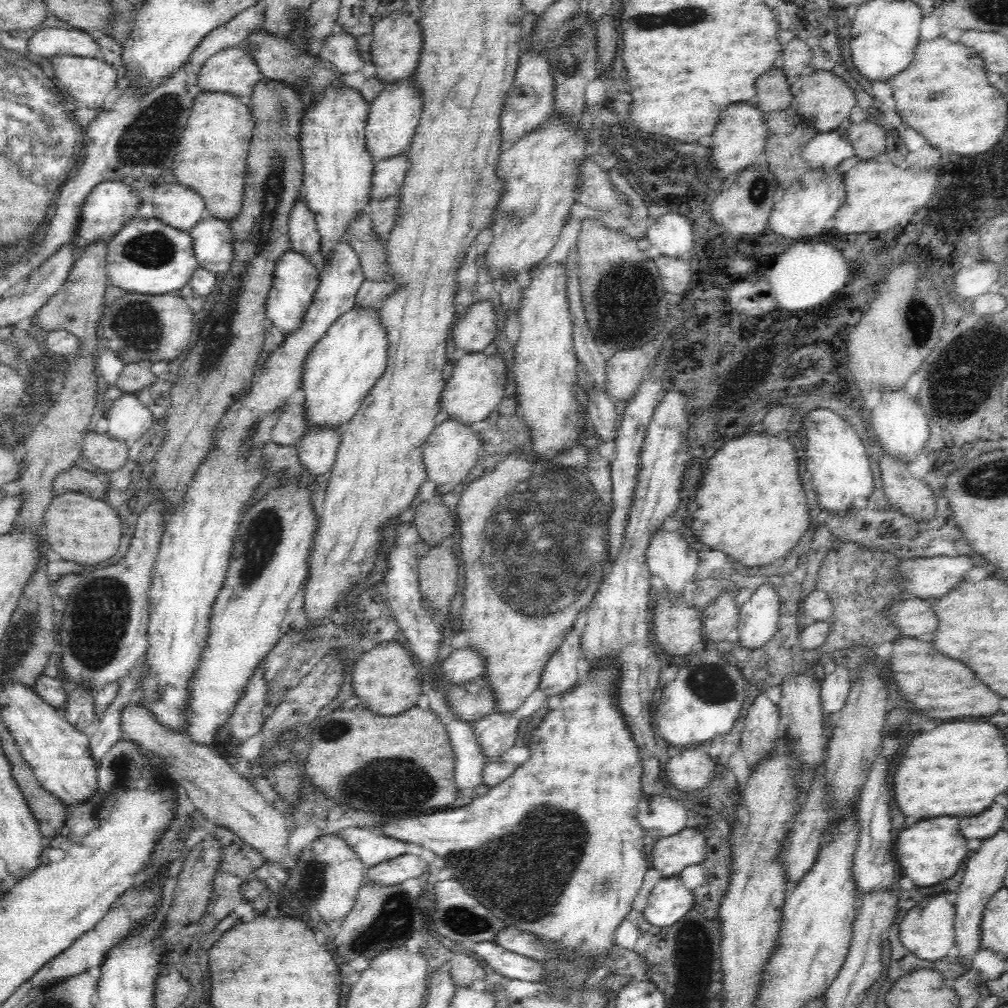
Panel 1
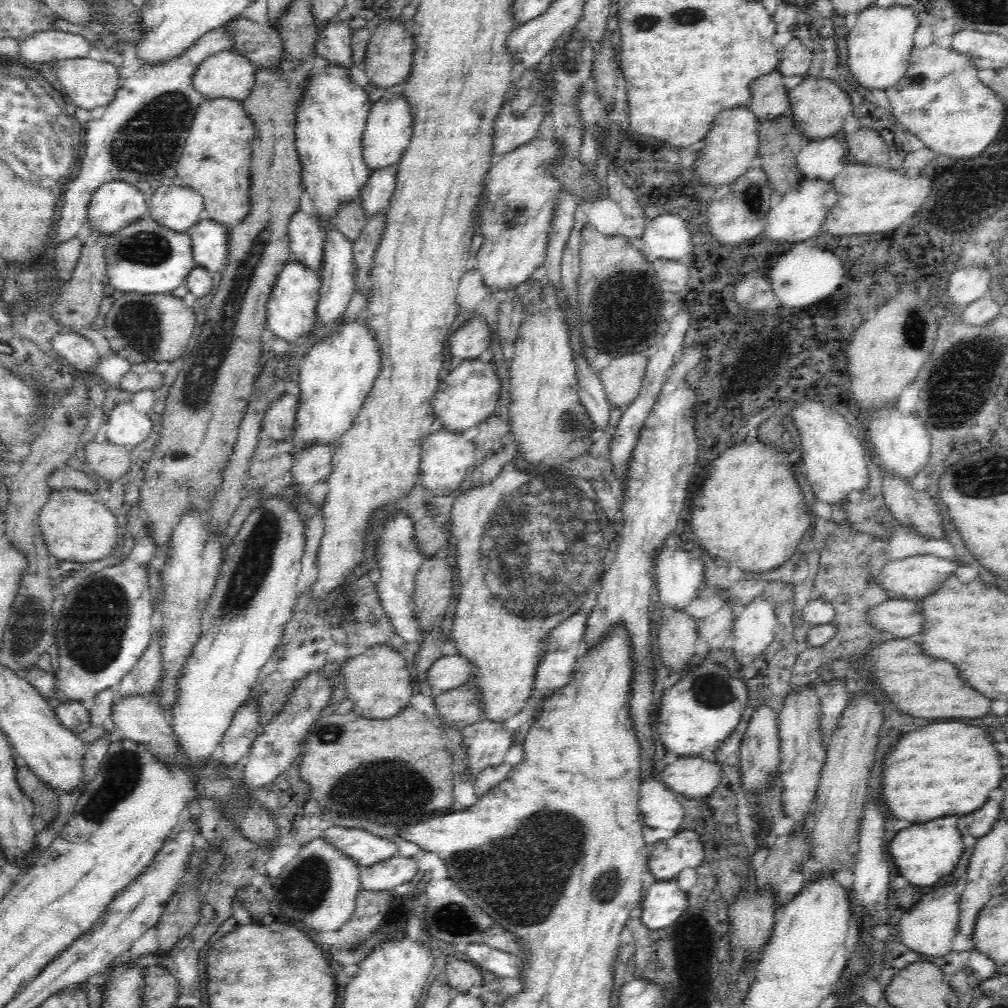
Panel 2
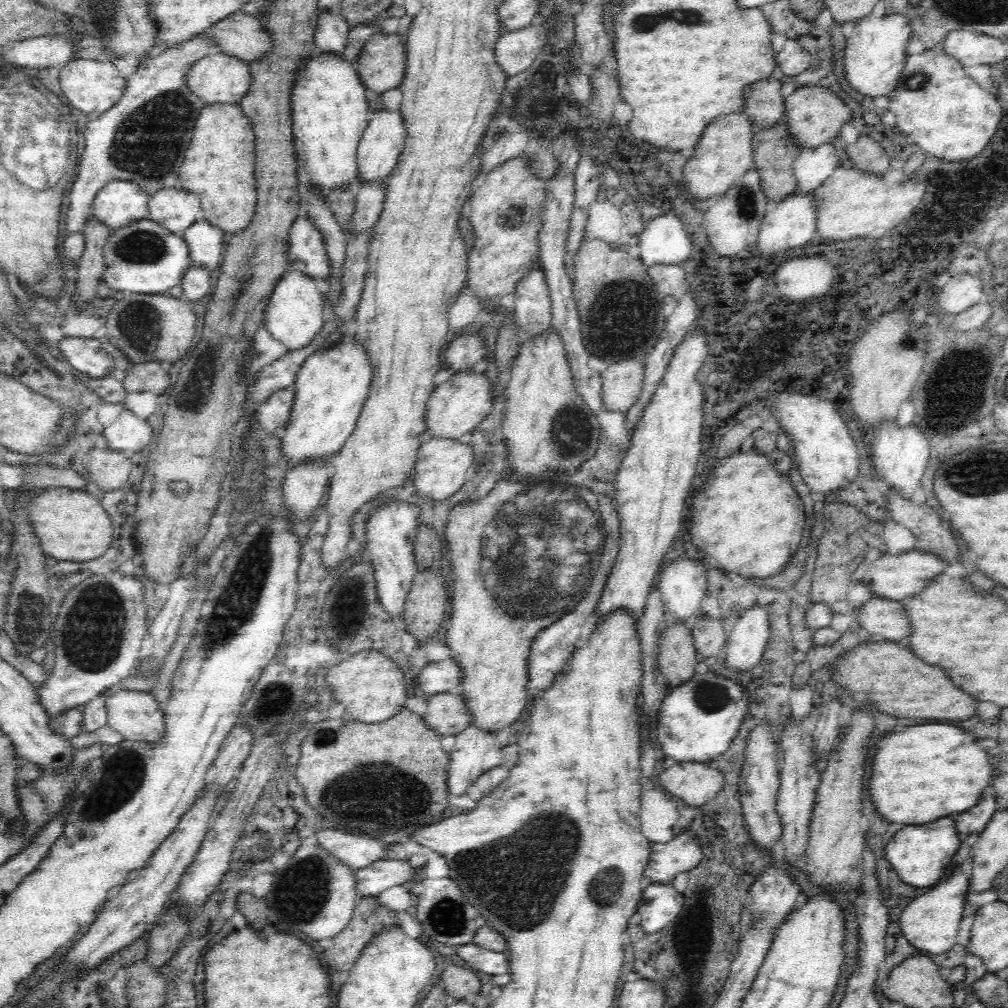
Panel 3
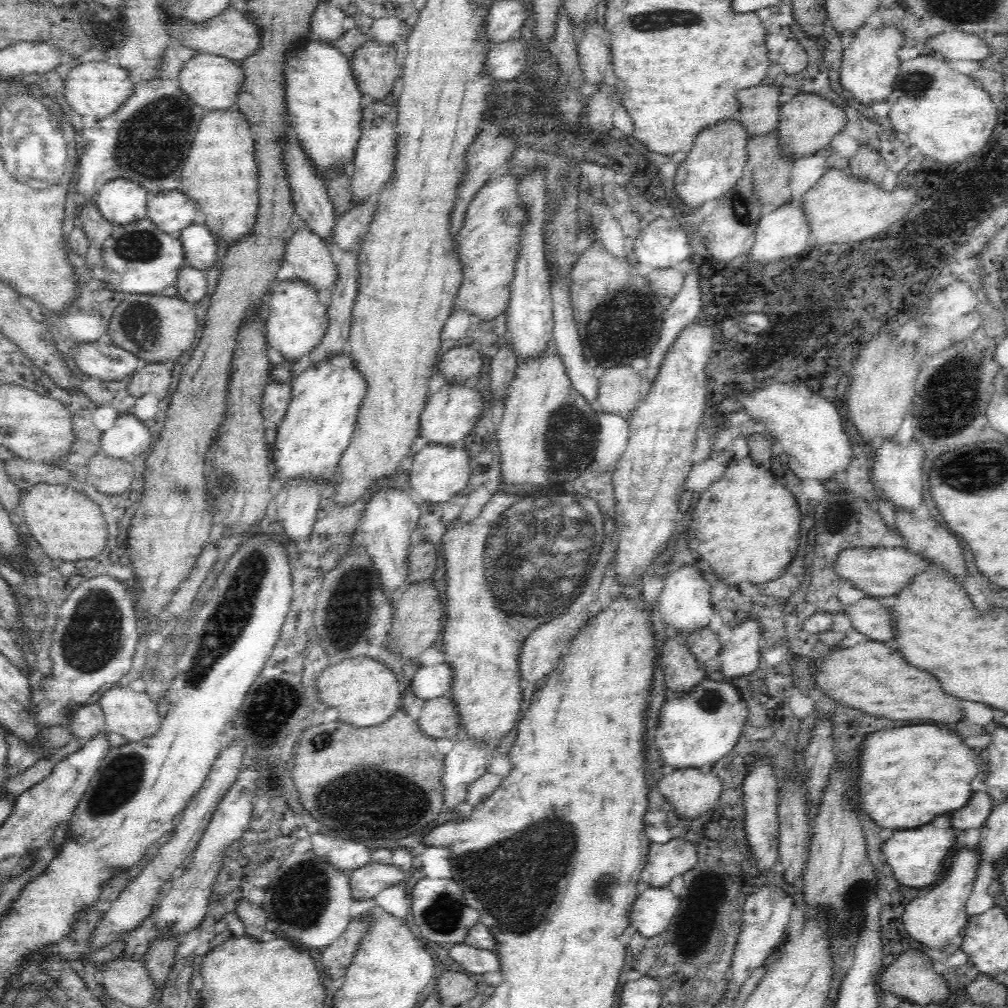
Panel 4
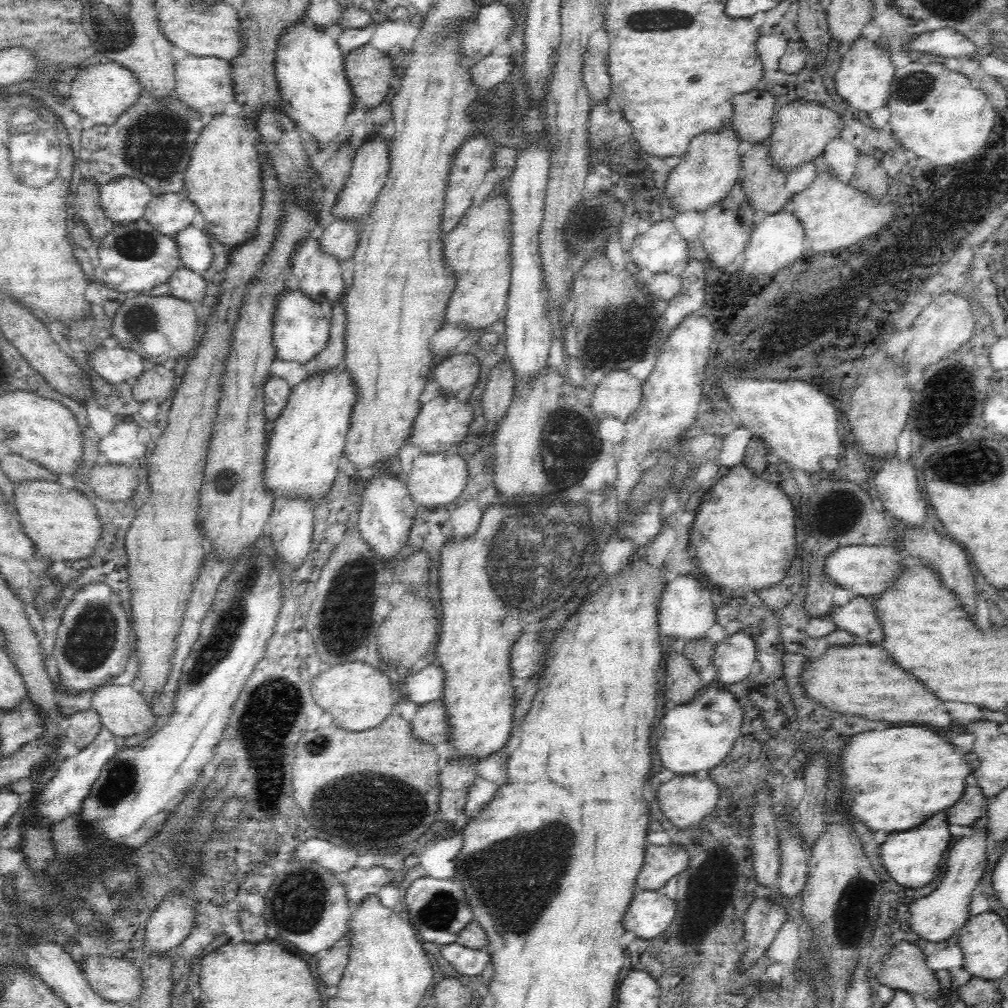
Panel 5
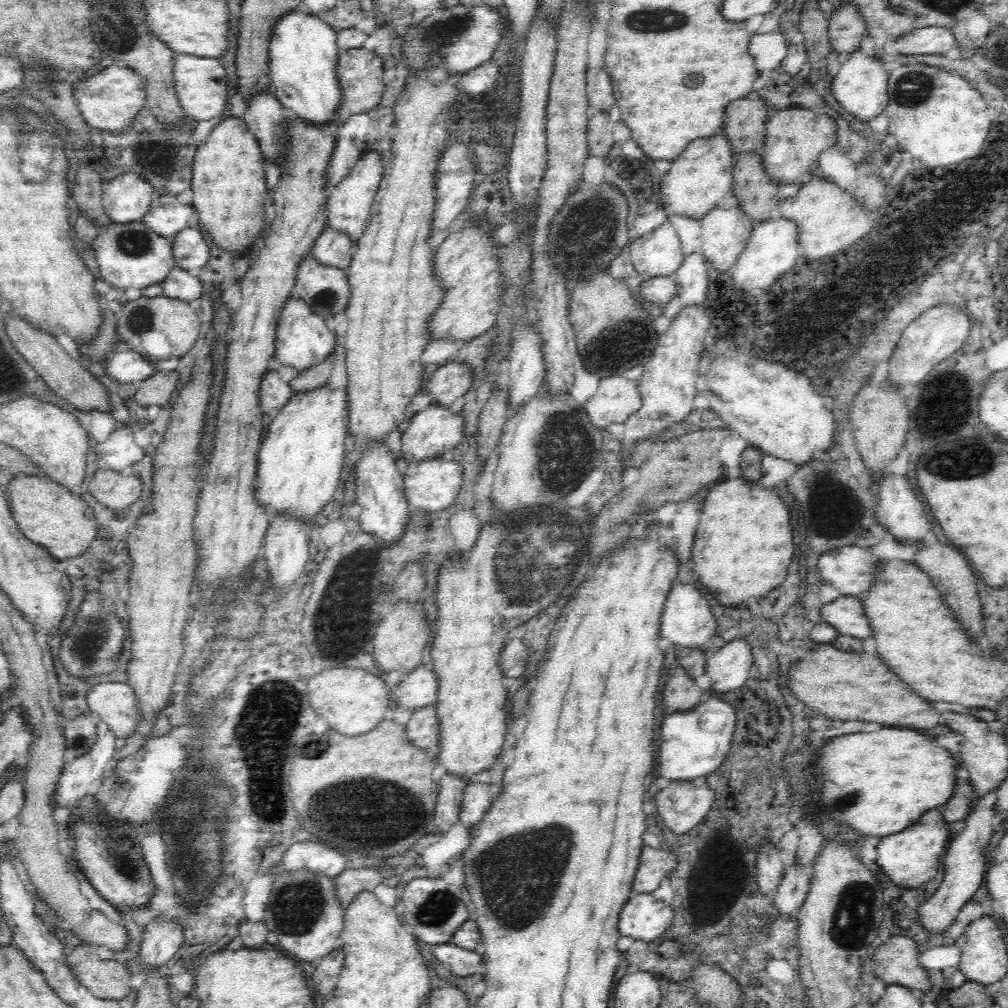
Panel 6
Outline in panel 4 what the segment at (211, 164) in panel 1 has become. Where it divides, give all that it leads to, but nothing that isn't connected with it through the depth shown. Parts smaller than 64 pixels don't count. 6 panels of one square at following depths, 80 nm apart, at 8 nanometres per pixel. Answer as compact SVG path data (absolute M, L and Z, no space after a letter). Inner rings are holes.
M238 110L207 112L200 121L188 158L181 170L179 189L204 212L204 225L229 245L244 238L256 224L259 178L254 133Z

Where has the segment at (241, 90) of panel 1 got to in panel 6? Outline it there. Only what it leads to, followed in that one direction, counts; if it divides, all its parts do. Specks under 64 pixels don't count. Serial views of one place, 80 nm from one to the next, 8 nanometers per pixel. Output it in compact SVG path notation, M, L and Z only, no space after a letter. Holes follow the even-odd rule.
M172 52L174 92L186 118L194 122L220 117L226 105L228 82L222 63L215 58L180 55Z

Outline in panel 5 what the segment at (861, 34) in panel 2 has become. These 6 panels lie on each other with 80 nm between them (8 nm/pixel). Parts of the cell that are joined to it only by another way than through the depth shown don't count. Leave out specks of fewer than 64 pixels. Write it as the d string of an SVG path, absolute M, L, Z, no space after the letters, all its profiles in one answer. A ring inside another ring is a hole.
M861 36L841 58L838 70L835 72L834 87L836 94L844 99L844 104L858 112L873 113L874 110L886 107L891 97L890 84L894 76L894 67L890 55L880 45L870 45Z

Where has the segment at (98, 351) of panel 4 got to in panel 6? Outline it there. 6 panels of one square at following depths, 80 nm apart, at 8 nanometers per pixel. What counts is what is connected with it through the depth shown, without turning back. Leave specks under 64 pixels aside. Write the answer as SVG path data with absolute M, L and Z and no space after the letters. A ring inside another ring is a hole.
M136 351L117 352L108 358L106 372L118 382L133 384L140 381L146 381L152 377L158 370L158 364L148 363Z

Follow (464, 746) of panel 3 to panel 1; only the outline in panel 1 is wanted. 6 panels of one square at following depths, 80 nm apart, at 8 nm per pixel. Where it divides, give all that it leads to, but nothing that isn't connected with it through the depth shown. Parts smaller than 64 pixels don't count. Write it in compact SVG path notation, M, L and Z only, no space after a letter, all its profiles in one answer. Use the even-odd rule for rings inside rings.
M494 712L472 723L472 733L478 741L486 764L498 762L515 745L520 734L518 724L512 715Z

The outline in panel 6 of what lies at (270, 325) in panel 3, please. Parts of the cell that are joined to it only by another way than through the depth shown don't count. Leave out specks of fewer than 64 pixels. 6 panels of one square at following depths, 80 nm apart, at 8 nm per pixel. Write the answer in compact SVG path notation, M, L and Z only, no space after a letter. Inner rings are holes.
M290 297L278 319L274 359L282 367L292 367L298 376L314 366L324 364L336 348L334 334L326 327L324 317L314 313L302 299Z

